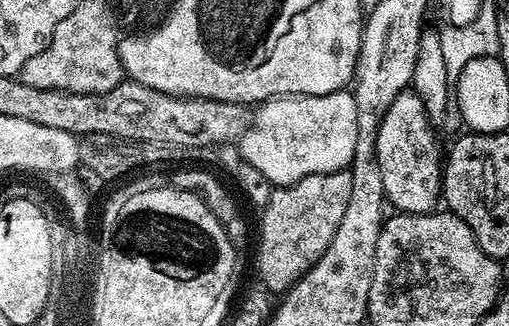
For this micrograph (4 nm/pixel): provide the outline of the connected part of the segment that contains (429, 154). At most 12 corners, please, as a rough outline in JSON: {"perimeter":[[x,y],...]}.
{"perimeter":[[400,92],[377,131],[385,199],[434,211],[443,154],[423,102]]}

